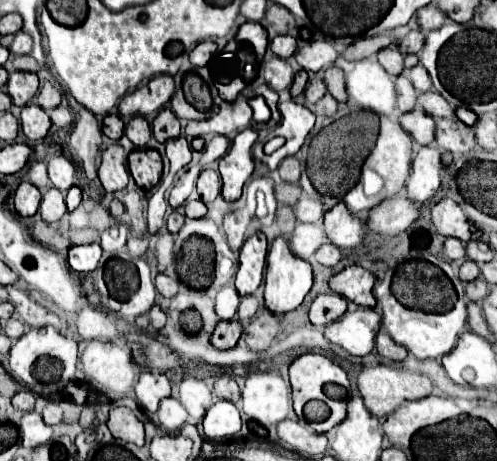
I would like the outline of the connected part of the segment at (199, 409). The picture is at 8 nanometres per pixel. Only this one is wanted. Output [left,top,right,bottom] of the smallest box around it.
[177,378,213,424]

